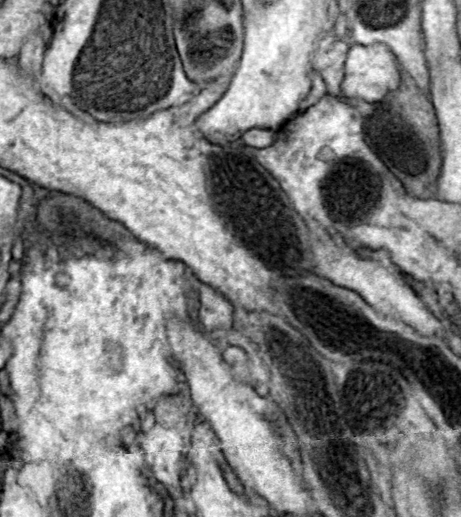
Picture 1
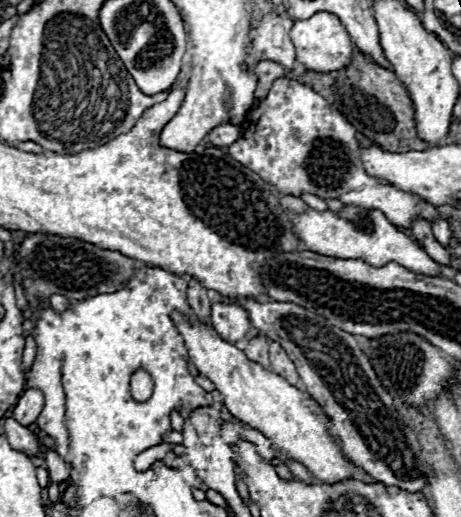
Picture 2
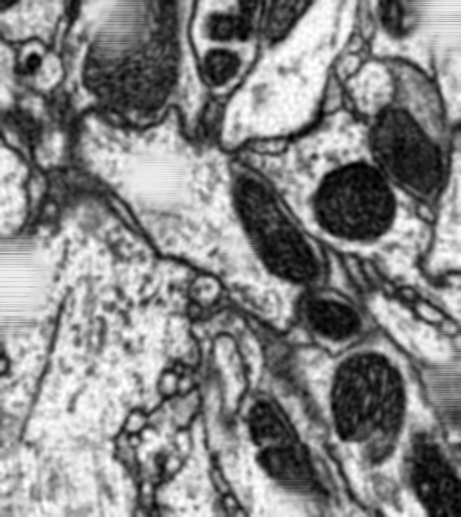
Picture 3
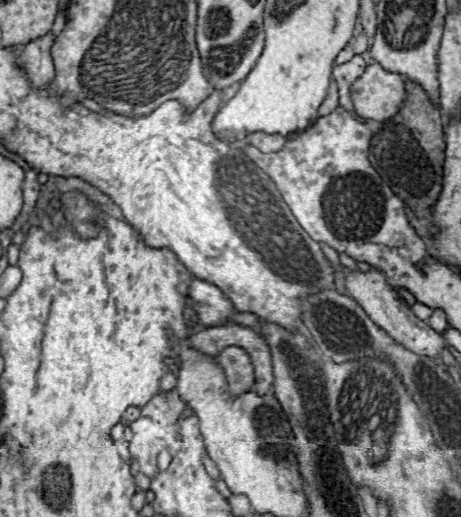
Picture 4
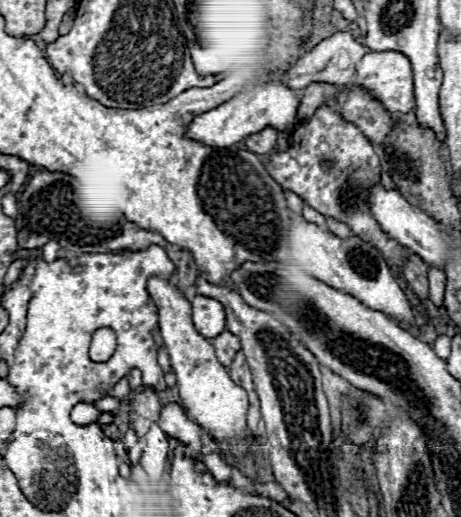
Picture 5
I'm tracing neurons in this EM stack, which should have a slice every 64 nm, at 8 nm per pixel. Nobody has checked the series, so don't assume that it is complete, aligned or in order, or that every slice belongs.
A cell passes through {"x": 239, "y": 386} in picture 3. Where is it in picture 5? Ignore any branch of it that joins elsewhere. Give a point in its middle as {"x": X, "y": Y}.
{"x": 227, "y": 345}

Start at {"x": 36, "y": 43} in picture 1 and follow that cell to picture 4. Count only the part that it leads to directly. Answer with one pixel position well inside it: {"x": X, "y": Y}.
{"x": 35, "y": 57}

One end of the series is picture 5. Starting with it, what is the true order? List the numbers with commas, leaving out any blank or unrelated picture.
5, 2, 1, 4, 3

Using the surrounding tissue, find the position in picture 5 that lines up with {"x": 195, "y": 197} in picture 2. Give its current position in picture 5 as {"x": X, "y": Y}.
{"x": 215, "y": 189}

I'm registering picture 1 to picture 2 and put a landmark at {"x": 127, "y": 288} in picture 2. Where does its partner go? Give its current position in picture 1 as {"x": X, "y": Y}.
{"x": 123, "y": 261}

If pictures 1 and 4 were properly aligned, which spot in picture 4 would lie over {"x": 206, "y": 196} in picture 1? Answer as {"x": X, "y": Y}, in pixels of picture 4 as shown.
{"x": 203, "y": 186}

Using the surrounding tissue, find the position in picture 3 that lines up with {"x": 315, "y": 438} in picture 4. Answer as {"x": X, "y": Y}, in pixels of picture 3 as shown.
{"x": 310, "y": 437}

